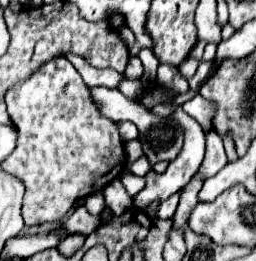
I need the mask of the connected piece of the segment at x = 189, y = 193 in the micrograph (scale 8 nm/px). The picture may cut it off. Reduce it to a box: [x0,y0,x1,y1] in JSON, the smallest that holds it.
[173,173,203,229]

